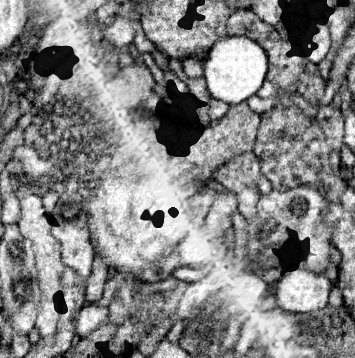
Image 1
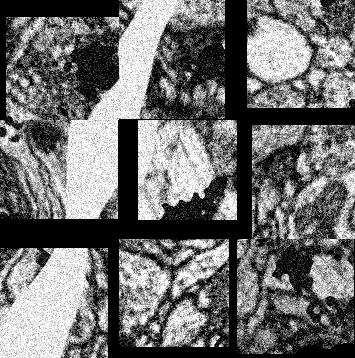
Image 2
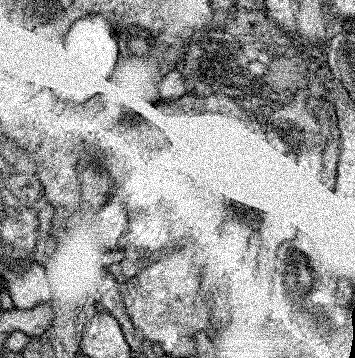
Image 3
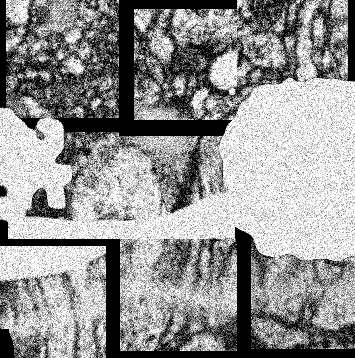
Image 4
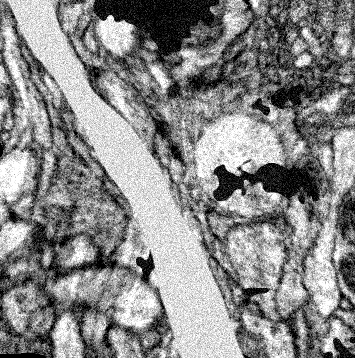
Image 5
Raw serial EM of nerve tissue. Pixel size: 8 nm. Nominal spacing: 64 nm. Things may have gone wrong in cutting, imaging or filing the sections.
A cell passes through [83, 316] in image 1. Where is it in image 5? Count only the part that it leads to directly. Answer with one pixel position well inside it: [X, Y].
[256, 255]

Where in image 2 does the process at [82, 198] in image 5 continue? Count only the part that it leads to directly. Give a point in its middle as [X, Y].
[260, 258]

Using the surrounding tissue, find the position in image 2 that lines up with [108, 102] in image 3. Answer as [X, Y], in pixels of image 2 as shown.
[214, 96]

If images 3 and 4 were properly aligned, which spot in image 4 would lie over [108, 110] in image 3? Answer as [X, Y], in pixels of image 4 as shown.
[201, 103]

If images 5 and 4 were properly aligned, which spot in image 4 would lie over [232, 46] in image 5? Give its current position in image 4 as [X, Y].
[160, 70]

